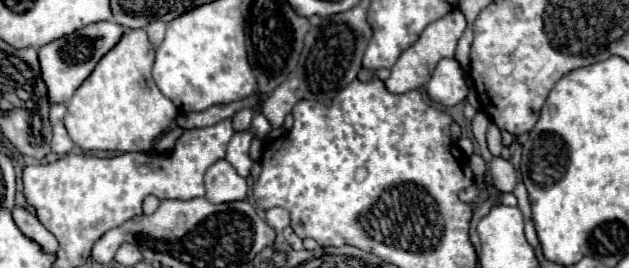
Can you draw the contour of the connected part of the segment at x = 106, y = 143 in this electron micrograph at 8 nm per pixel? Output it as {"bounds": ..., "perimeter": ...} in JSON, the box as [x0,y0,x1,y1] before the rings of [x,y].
{"bounds":[63,30,177,152],"perimeter":[[[143,30],[125,32],[125,38],[101,58],[69,100],[63,120],[69,138],[81,150],[149,152],[153,148],[155,138],[159,138],[177,118],[177,108],[159,92],[151,78],[153,60],[155,50]]]}

